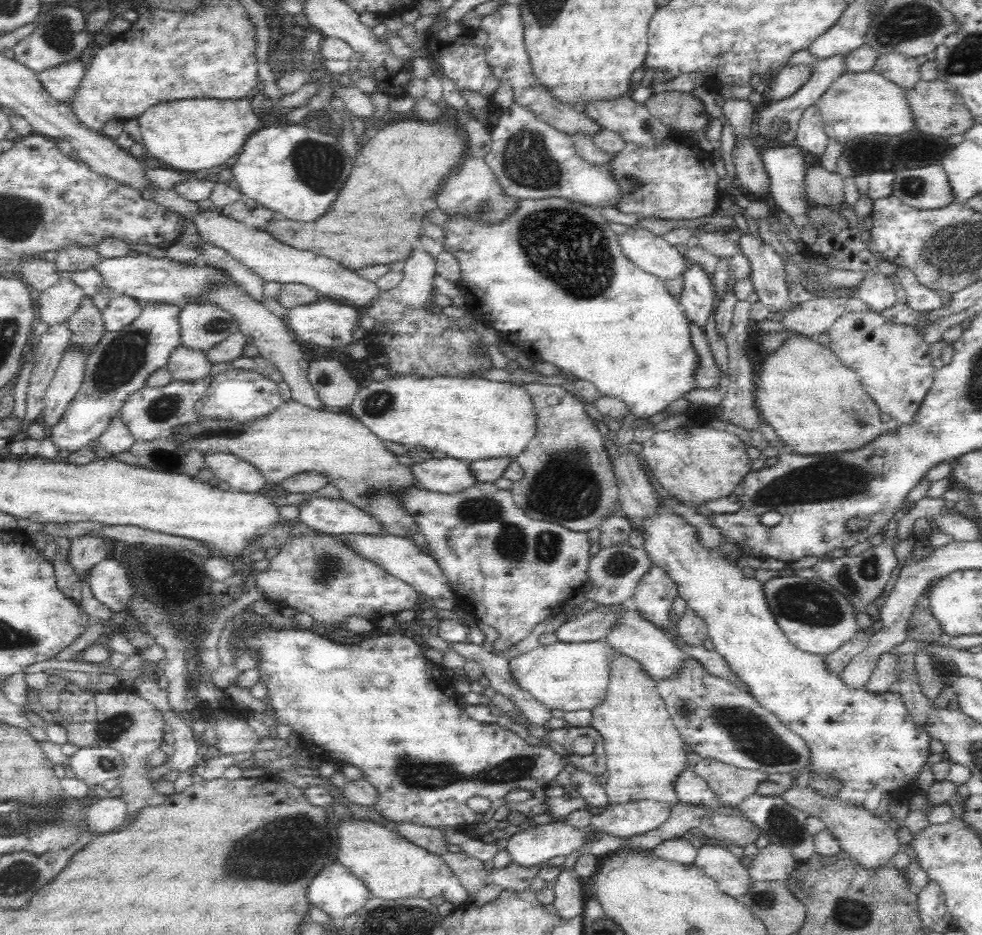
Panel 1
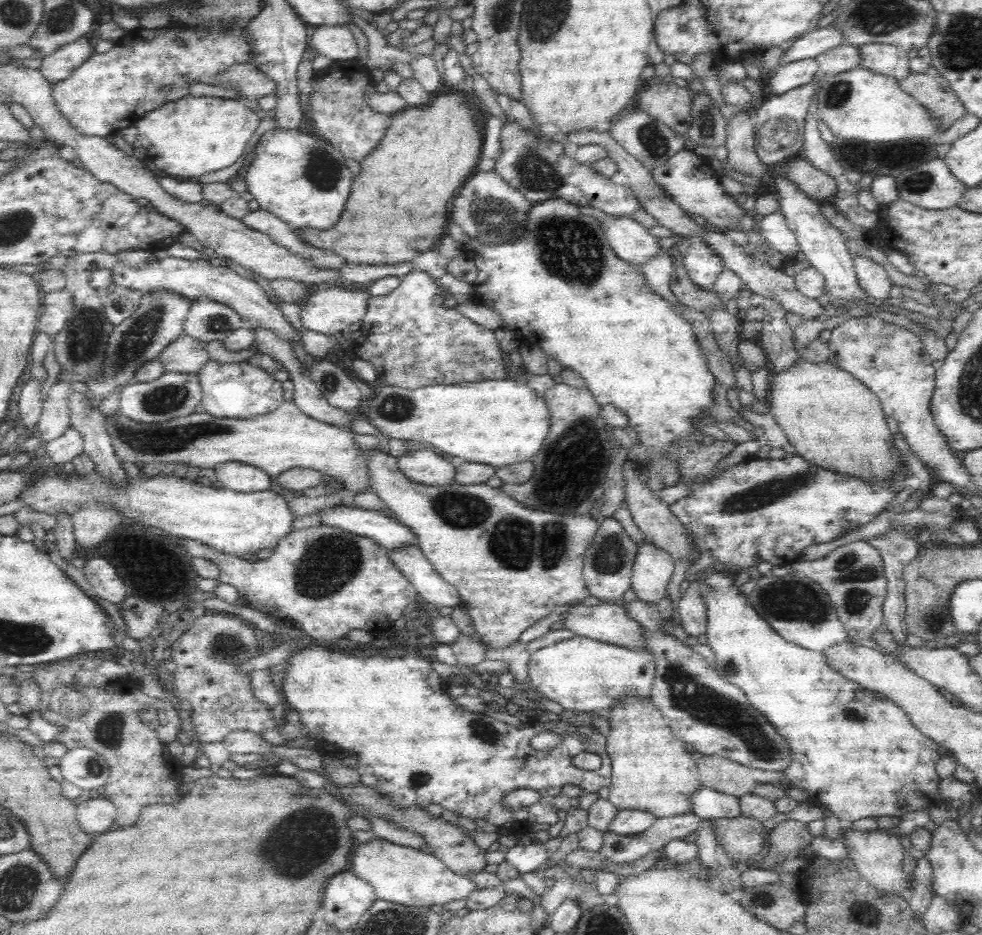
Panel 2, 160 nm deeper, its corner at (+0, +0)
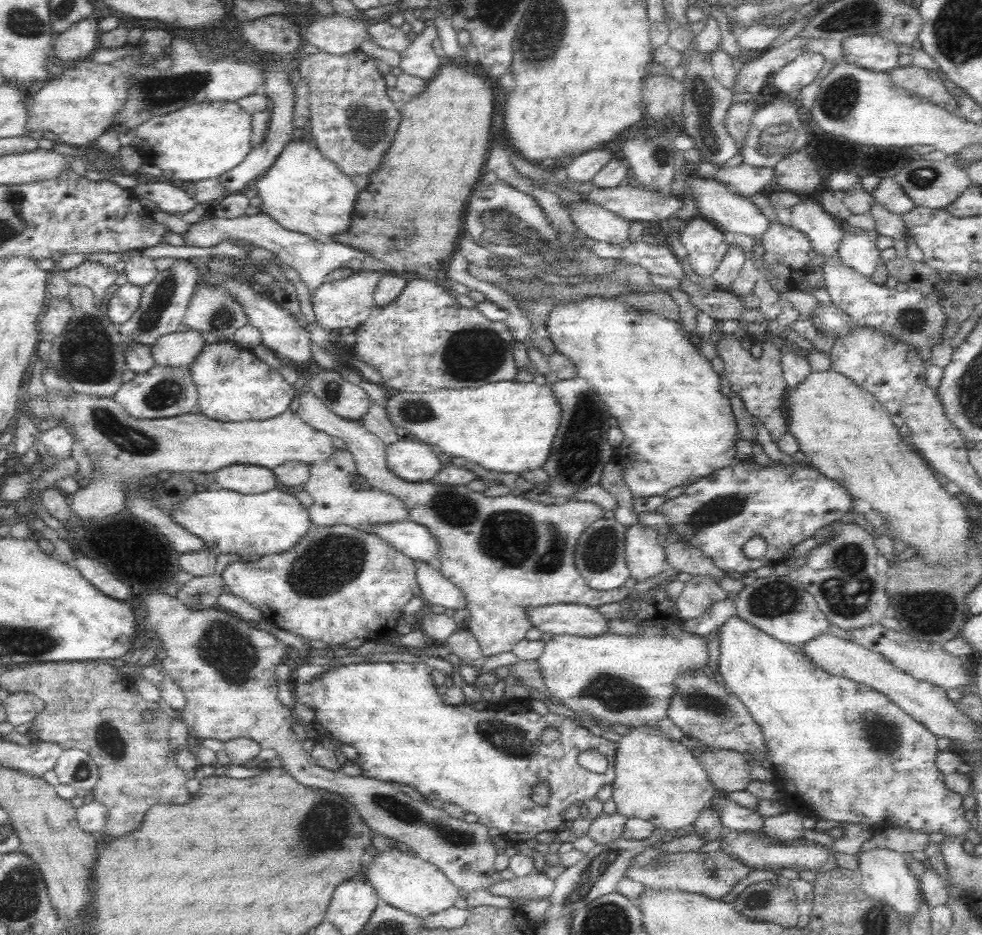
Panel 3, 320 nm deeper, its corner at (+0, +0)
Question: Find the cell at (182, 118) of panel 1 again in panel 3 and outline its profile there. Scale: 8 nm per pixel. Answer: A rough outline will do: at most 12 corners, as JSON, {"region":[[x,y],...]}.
{"region":[[236,102],[194,103],[136,129],[163,179],[184,185],[253,149]]}

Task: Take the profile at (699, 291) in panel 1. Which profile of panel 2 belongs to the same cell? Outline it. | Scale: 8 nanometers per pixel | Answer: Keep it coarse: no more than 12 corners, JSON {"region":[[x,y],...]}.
{"region":[[706,240],[690,244],[683,264],[690,279],[710,289],[725,270]]}

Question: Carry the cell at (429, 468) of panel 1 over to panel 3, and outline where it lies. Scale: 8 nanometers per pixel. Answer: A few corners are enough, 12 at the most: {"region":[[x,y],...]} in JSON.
{"region":[[406,437],[386,444],[386,467],[409,483],[443,466],[427,443]]}

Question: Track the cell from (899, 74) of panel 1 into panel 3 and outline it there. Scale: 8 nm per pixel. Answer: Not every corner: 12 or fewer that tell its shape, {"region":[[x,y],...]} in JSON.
{"region":[[879,34],[840,41],[842,61],[885,73],[897,44]]}

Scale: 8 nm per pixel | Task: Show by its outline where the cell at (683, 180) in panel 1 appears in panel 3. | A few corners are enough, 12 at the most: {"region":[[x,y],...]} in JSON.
{"region":[[718,180],[691,184],[699,216],[759,241],[771,222]]}

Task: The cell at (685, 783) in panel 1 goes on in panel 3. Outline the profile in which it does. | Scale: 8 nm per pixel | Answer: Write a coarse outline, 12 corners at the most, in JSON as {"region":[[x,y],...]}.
{"region":[[718,795],[711,804],[724,831],[756,834],[765,817]]}

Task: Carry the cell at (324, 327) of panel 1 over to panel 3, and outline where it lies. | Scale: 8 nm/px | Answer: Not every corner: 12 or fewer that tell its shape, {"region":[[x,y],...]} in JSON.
{"region":[[384,269],[325,281],[311,298],[331,333],[371,314]]}

